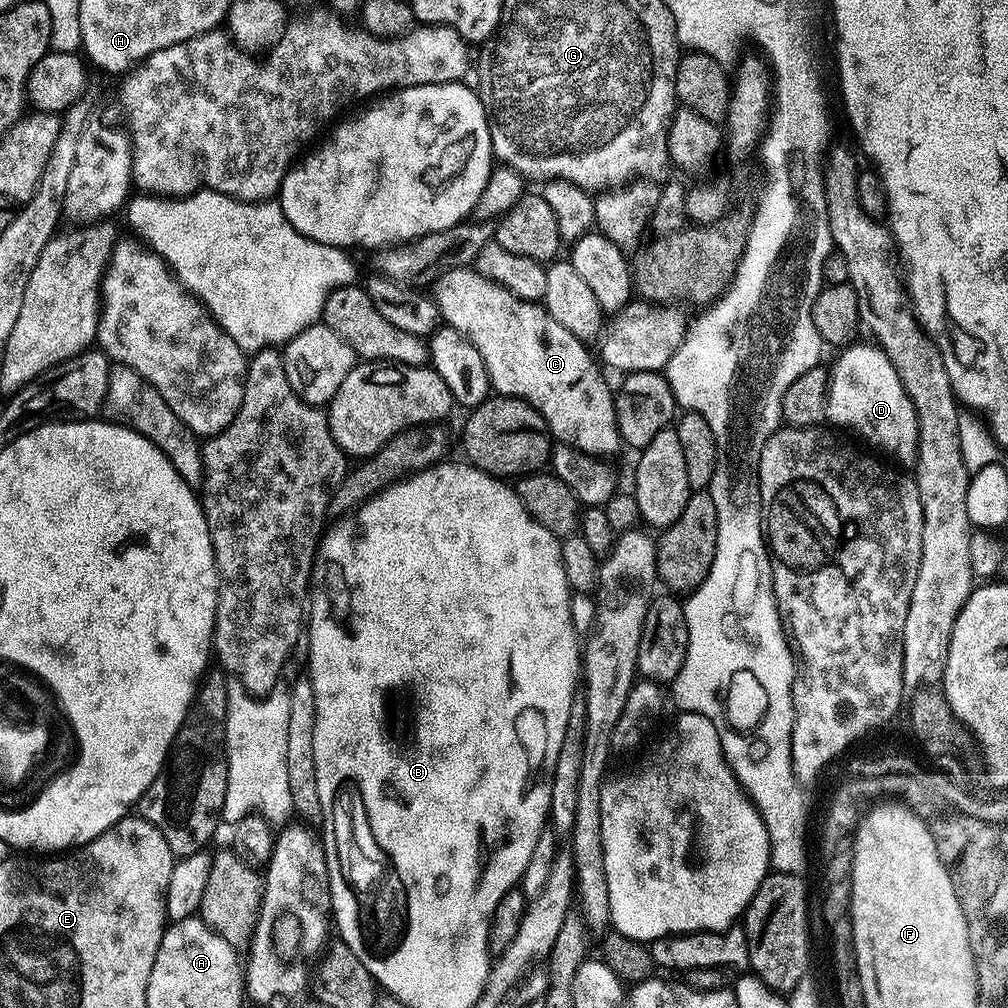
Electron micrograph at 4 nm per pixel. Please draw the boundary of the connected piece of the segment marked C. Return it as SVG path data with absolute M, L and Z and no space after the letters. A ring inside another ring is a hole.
M472 266L455 268L439 276L434 285L434 299L440 307L441 321L447 327L458 330L458 334L465 336L476 347L478 354L482 354L482 362L486 362L486 374L493 393L525 400L530 407L538 410L549 433L559 443L577 448L586 456L612 458L608 456L622 448L620 431L616 425L613 385L604 381L597 357L588 353L589 345L570 334L570 330L562 326L562 322L554 322L543 303L518 298L502 285L487 280Z

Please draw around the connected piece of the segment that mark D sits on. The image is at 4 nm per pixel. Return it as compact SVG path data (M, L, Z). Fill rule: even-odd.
M853 342L832 364L824 411L840 428L857 432L868 444L889 452L908 466L915 465L918 450L918 418L890 358L875 343Z

